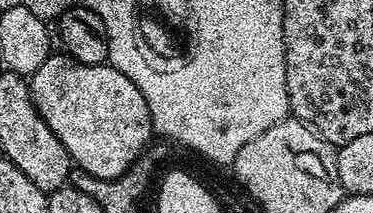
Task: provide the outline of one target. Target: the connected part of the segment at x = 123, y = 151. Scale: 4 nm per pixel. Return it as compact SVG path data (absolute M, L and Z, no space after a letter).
M52 52L45 63L30 76L32 103L46 120L50 132L62 140L68 155L79 169L99 178L117 178L132 167L134 160L148 149L154 138L152 117L140 87L135 86L111 64L91 66L69 58L63 52Z

